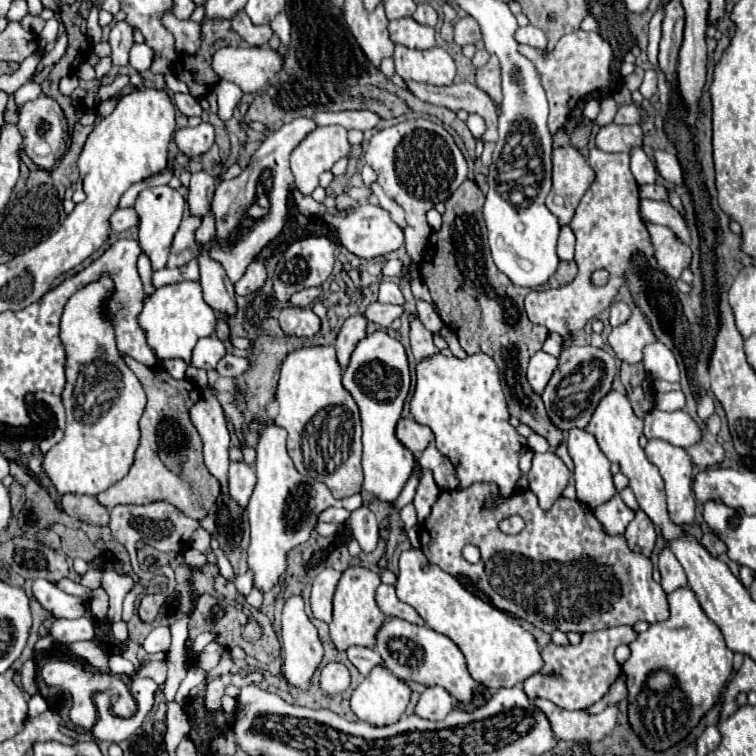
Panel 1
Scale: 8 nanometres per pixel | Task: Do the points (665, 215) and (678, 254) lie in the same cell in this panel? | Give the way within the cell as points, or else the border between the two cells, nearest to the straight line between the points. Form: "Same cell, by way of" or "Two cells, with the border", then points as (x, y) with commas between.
Two cells, with the border (646, 222), (669, 227), (685, 245), (689, 246)

